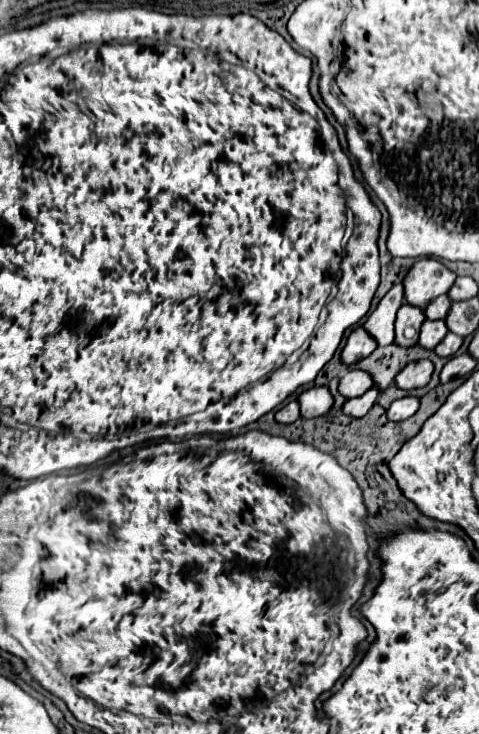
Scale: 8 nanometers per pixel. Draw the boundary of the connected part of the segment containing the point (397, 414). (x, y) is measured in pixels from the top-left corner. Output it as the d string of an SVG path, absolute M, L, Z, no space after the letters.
M406 396L406 398L394 400L392 406L386 410L386 416L388 416L388 420L392 420L392 422L400 422L400 420L406 420L406 418L410 418L412 414L416 414L416 410L418 410L418 398Z

